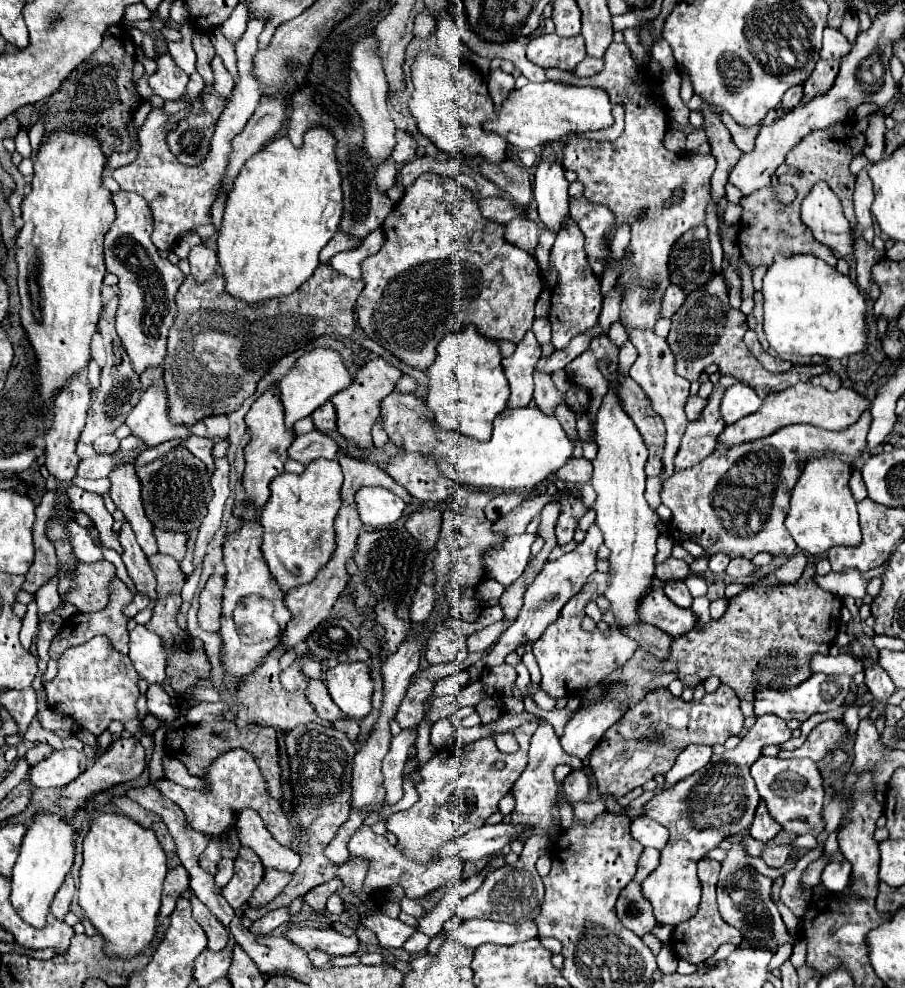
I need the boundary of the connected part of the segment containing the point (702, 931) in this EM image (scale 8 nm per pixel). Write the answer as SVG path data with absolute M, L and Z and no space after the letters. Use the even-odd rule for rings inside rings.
M703 857L697 867L699 867L699 879L701 879L701 885L703 885L703 897L701 897L701 903L699 903L699 911L689 921L683 921L681 925L677 925L673 929L673 935L671 935L671 951L677 955L677 959L683 959L691 965L699 965L699 963L707 961L709 957L713 957L715 951L719 949L719 945L723 945L723 943L739 945L741 939L743 939L741 933L733 927L727 927L727 923L719 915L716 889L721 863L715 861L715 859Z

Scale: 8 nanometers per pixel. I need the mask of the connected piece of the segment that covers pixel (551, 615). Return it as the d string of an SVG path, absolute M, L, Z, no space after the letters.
M591 525L591 529L587 531L585 541L581 545L577 545L575 551L565 553L557 561L545 563L541 573L535 577L533 585L529 585L529 589L525 591L525 597L523 597L525 603L523 603L523 607L519 611L519 619L501 635L499 645L485 657L485 667L501 665L509 653L517 651L517 647L521 647L525 643L537 641L537 637L541 637L541 633L547 629L547 625L557 621L559 611L565 607L565 603L573 595L577 595L583 589L583 585L587 583L587 577L591 573L595 573L595 557L597 557L597 549L599 549L601 543L603 543L601 531L597 529L597 525Z

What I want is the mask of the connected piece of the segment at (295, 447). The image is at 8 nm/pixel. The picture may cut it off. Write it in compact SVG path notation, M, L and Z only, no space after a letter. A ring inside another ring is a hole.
M309 431L305 435L297 435L289 447L289 457L307 465L313 459L335 459L337 443L321 431Z

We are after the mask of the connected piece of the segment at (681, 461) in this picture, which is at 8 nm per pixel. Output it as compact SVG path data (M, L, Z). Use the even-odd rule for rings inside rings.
M719 383L713 385L709 403L703 411L703 417L699 421L691 421L687 425L679 453L675 457L675 469L685 469L691 465L697 465L709 453L713 453L713 449L717 445L717 437L725 429L725 421L719 413L723 393L725 393L725 389Z

